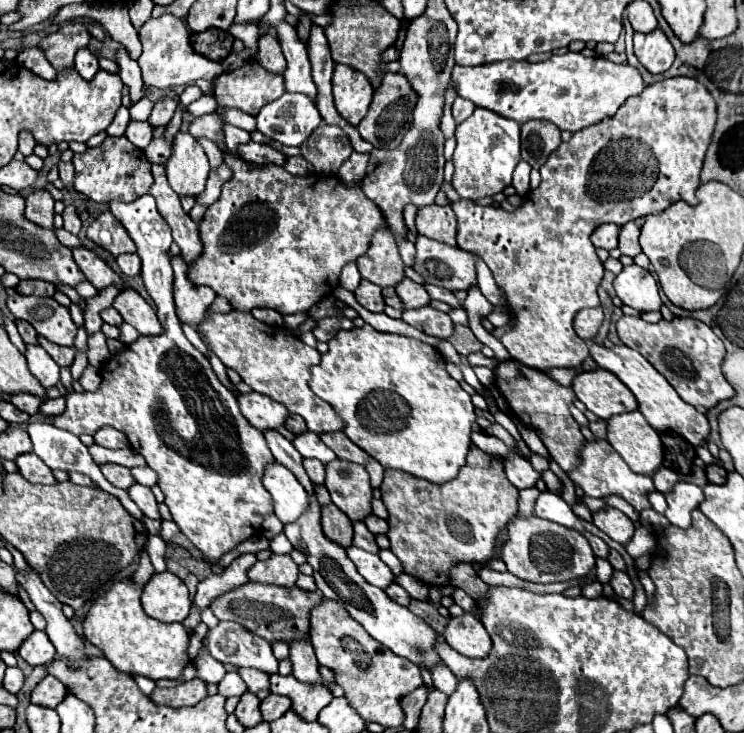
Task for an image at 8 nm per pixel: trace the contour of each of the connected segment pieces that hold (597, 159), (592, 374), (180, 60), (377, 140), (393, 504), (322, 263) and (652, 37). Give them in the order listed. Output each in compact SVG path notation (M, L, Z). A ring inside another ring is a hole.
M674 76L674 78L666 78L666 80L660 80L660 82L654 82L650 86L646 86L642 90L642 94L634 96L634 98L628 98L614 116L610 118L604 118L600 120L598 124L592 124L592 126L586 126L582 130L578 130L568 142L562 142L550 156L548 160L544 162L544 166L540 168L540 174L542 174L542 182L536 190L530 190L530 196L526 196L526 200L522 202L522 206L518 206L516 210L512 212L506 212L502 208L496 208L496 206L480 206L480 204L474 204L472 200L458 200L452 204L452 210L458 218L458 248L462 250L468 250L468 252L474 252L478 254L490 268L490 272L494 274L494 280L496 284L500 286L500 290L504 292L506 296L506 304L510 308L510 318L512 318L512 330L506 332L500 342L506 346L506 350L510 352L510 358L530 366L530 368L536 368L536 370L548 370L548 368L578 368L586 358L588 358L588 346L586 342L574 332L572 324L574 324L574 316L582 310L582 308L594 308L594 306L600 306L600 300L598 300L598 284L602 280L602 274L604 274L604 266L600 262L600 258L596 256L596 250L590 242L590 234L594 232L596 226L600 224L606 224L606 222L614 222L614 224L626 224L630 220L638 220L646 214L654 214L654 212L660 212L664 208L668 208L672 202L676 200L684 200L688 204L696 204L698 198L694 196L698 184L700 184L700 170L702 170L702 160L704 160L704 154L706 154L706 148L708 148L708 138L712 136L712 130L714 130L714 122L716 122L716 102L714 98L710 96L710 92L696 80L696 78L688 78L688 76Z
M602 368L578 372L572 382L572 388L578 400L602 420L638 408L634 394L612 372Z
M162 14L160 18L148 18L146 24L142 24L142 28L138 30L138 36L142 42L142 56L138 58L138 64L142 68L142 80L148 86L154 86L154 88L188 86L188 84L194 84L198 78L214 82L224 72L218 62L198 56L192 50L190 32L186 24L172 14Z
M386 72L380 86L374 90L374 98L372 98L366 118L358 124L360 136L364 140L368 140L374 148L392 150L392 148L400 146L404 134L408 134L408 130L412 126L412 110L414 110L416 102L418 102L418 96L416 96L414 88L410 86L408 78L400 72Z
M472 446L468 452L468 460L462 466L460 474L440 486L432 486L430 482L420 482L420 478L412 478L400 470L386 470L384 482L380 486L382 500L388 508L388 538L390 550L398 556L404 566L404 572L422 580L428 586L448 586L450 570L460 562L468 564L486 564L494 558L494 540L498 532L510 522L510 518L518 512L518 490L508 482L504 474L504 464L500 458L482 452Z
M227 153L224 161L232 170L232 178L222 186L220 200L206 210L198 226L204 238L204 258L188 268L188 276L194 284L206 284L218 296L226 298L232 310L250 312L264 306L284 316L310 310L338 288L342 268L366 254L374 232L386 228L384 212L366 198L362 182L346 186L334 174L324 176L316 172L292 176L278 164L254 168L246 160Z
M660 26L648 34L634 34L634 54L652 74L666 72L674 62L674 48Z

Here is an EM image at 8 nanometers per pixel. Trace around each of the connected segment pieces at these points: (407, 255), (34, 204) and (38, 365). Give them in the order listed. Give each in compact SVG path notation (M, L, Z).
M398 236L396 238L396 244L398 244L398 250L400 250L400 256L402 256L402 260L404 260L404 264L408 264L408 266L412 266L412 260L414 260L414 244L408 240L408 238L402 238L402 236Z
M36 190L26 196L26 218L42 228L54 228L54 198L48 190Z
M26 344L26 360L28 368L44 386L54 386L60 380L60 366L52 360L52 356L40 344Z

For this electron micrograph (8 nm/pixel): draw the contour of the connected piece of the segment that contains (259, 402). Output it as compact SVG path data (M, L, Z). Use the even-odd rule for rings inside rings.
M250 392L238 398L240 402L240 410L242 414L248 418L248 422L252 426L256 426L258 430L268 430L268 428L278 428L284 424L288 410L284 404L272 400L266 394L258 394L258 392Z

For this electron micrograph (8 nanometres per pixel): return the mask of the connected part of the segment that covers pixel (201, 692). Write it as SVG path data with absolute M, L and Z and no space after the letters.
M198 678L182 682L174 688L154 688L154 692L150 694L154 704L164 704L164 706L170 706L170 708L192 706L192 704L200 702L206 696L208 696L206 684Z

